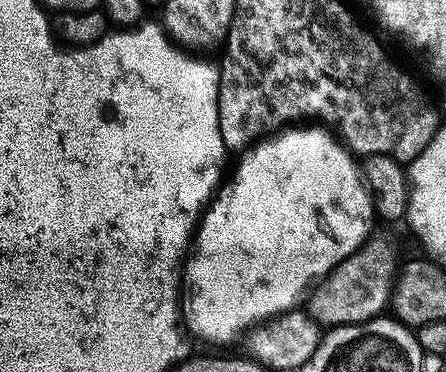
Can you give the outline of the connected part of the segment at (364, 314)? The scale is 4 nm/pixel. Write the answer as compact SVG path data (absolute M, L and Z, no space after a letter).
M368 240L362 249L358 249L352 257L346 257L310 290L305 309L321 327L371 321L388 308L397 261L395 265L395 253L387 242L375 240Z

